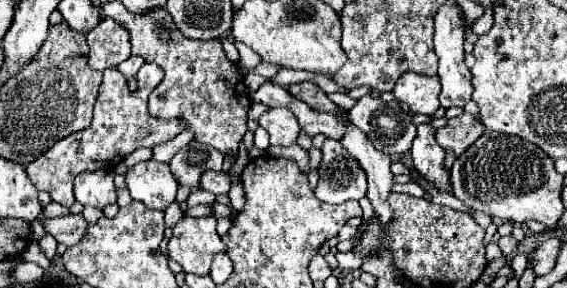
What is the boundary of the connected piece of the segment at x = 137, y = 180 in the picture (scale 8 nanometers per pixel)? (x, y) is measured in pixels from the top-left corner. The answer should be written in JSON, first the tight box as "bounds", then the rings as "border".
{"bounds":[125,159,179,211],"border":[[[155,159],[133,165],[125,175],[125,183],[127,183],[127,189],[129,189],[133,199],[145,203],[149,209],[161,209],[161,211],[175,201],[177,187],[179,187],[177,179],[173,177],[173,173],[169,169],[169,165],[167,163],[157,163]]]}

